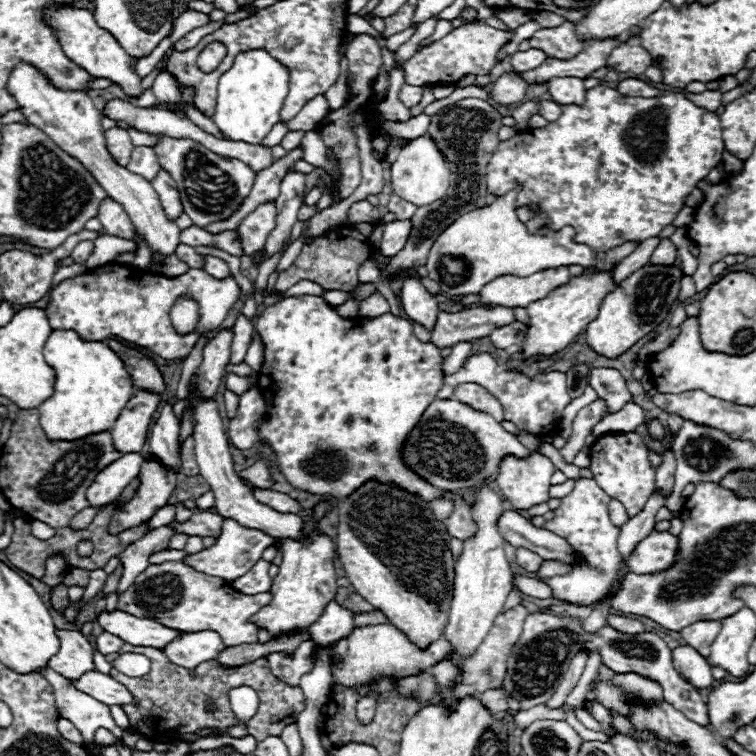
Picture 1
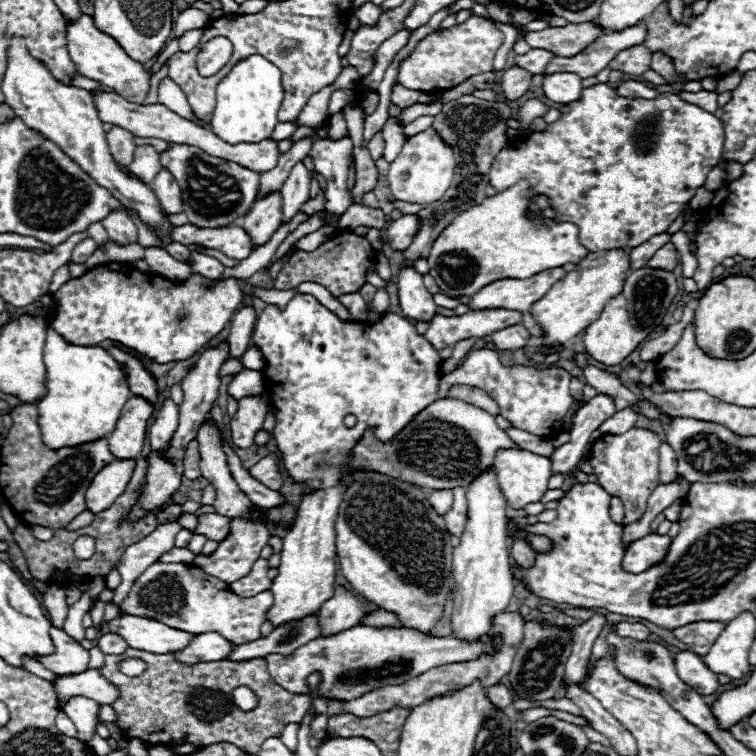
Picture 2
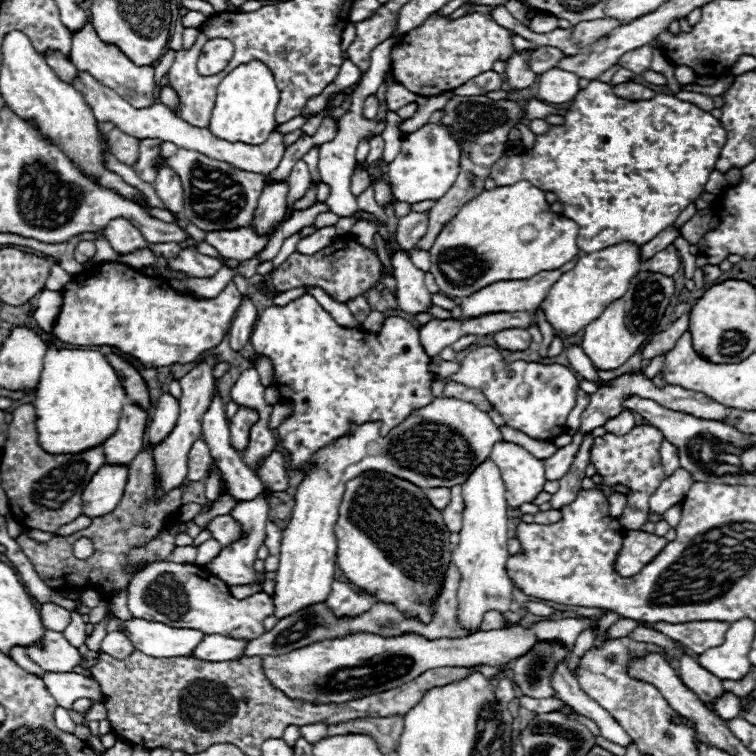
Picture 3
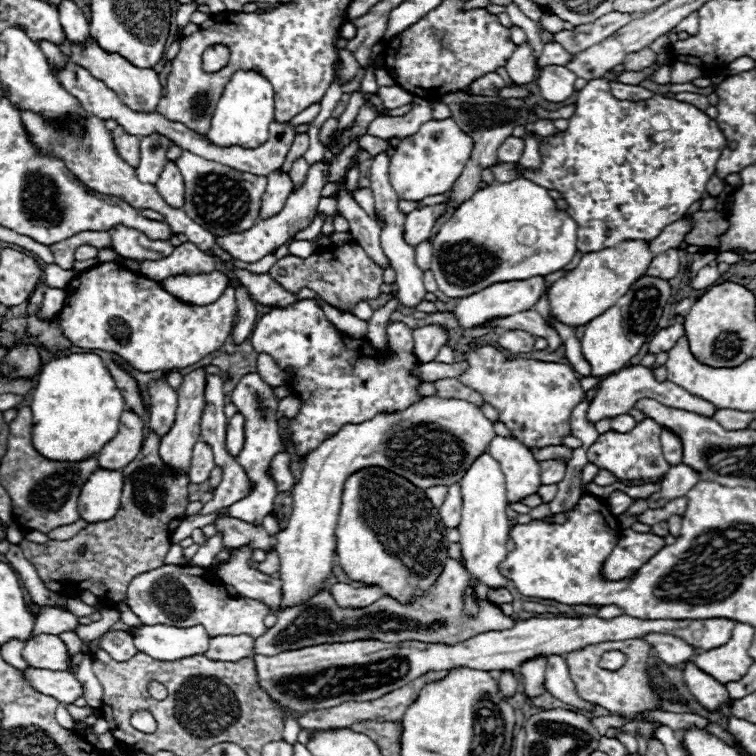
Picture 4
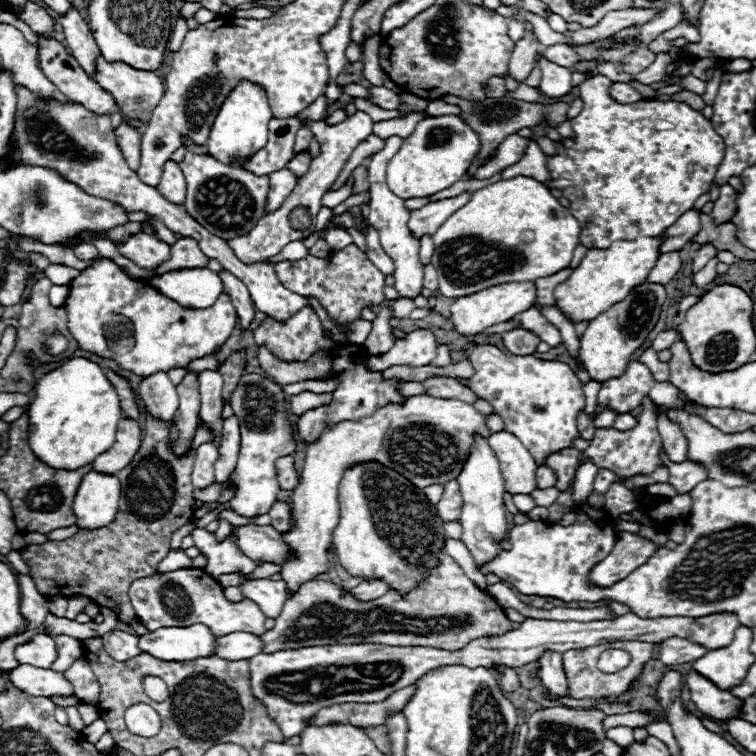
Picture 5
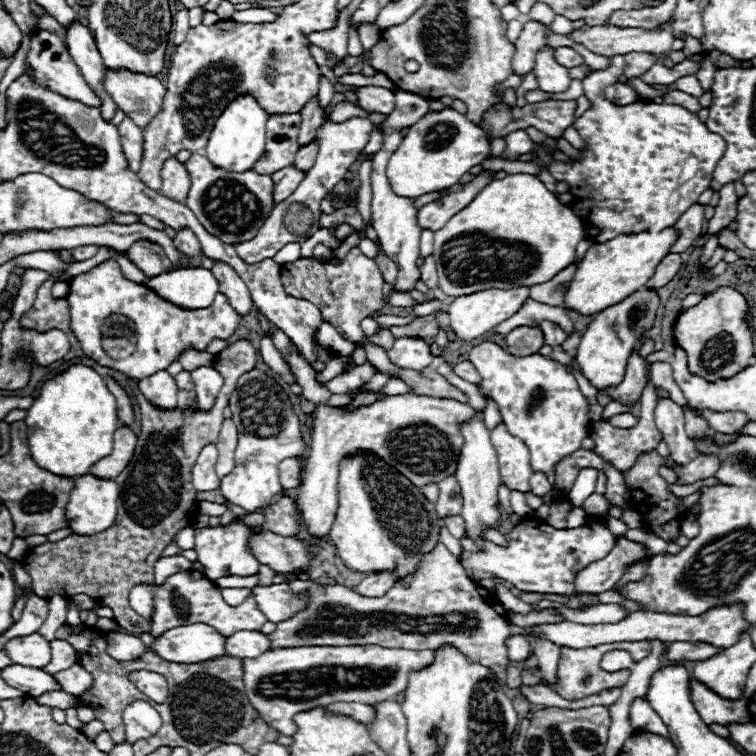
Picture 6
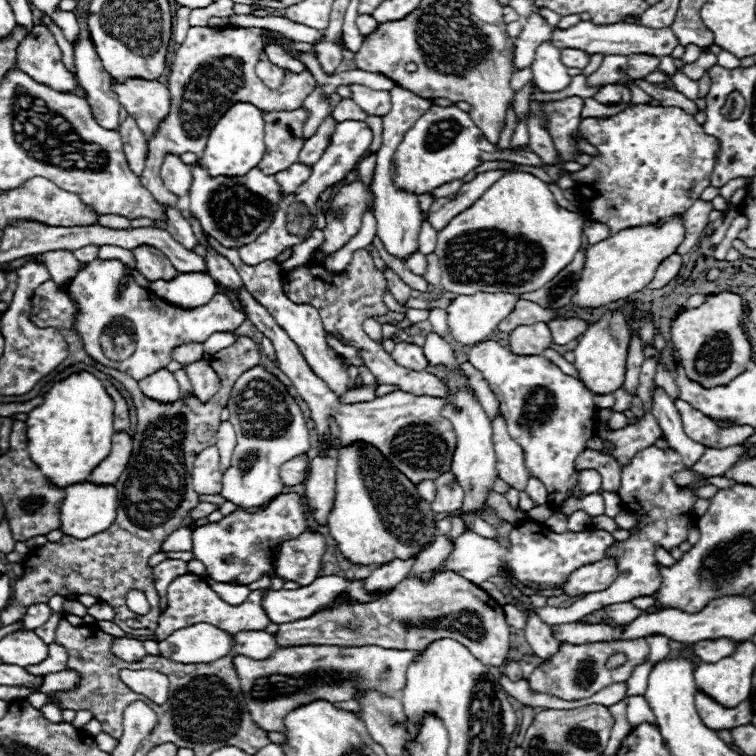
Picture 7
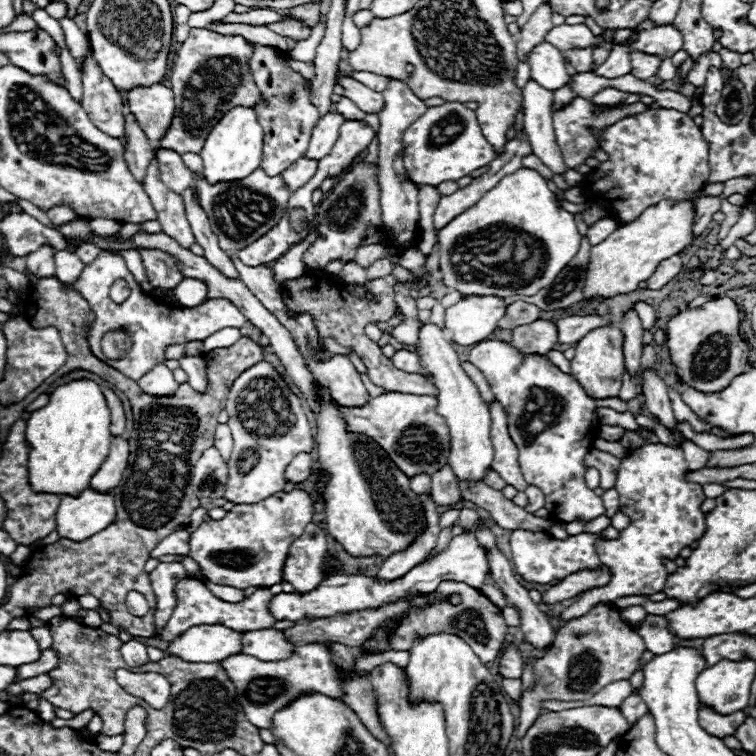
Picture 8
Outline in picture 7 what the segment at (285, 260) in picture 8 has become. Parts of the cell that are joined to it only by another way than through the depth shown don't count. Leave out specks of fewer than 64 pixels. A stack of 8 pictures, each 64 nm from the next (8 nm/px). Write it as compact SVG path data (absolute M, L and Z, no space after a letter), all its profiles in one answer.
M314 230L302 244L296 244L294 246L294 258L290 258L290 260L286 260L286 262L280 264L282 272L288 272L288 270L292 270L298 264L306 264L310 260L310 254L324 242L322 234L324 234L322 230Z

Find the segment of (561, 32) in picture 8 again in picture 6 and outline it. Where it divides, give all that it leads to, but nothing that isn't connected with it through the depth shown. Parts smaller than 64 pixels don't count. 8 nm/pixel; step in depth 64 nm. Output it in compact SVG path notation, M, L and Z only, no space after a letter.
M584 26L576 32L570 32L568 36L602 56L616 56L616 54L628 54L628 52L668 54L672 50L670 30Z

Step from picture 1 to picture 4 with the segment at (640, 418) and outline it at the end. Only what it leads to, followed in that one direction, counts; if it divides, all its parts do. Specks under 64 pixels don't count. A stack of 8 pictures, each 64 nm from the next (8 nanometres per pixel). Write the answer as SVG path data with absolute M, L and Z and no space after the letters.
M630 414L612 418L612 422L610 422L610 428L612 428L614 432L628 432L628 430L632 430L634 426L636 426L636 420L634 420L634 416L630 416Z

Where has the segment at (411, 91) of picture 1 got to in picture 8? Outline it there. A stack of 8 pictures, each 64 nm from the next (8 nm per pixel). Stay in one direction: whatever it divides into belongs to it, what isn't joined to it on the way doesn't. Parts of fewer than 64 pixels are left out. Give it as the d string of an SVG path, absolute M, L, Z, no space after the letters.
M338 78L338 84L344 86L344 96L350 98L366 114L378 114L380 110L384 110L382 92L374 92L352 78Z

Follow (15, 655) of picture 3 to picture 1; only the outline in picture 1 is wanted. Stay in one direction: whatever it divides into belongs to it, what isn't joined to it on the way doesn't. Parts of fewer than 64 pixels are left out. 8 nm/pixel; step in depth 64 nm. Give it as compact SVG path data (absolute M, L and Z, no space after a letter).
M44 670L44 678L52 678L52 688L56 690L56 706L60 710L60 716L70 720L80 734L84 736L84 742L90 744L96 728L108 728L114 736L122 738L124 730L116 726L110 714L110 706L98 702L90 694L84 694L72 686L72 682L54 670Z

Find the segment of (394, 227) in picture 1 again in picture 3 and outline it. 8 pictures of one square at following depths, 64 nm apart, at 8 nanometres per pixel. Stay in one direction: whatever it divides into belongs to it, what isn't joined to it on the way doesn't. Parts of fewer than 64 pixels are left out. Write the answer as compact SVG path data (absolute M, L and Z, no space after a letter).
M410 212L396 222L394 240L402 250L410 250L426 232L428 216L426 212Z

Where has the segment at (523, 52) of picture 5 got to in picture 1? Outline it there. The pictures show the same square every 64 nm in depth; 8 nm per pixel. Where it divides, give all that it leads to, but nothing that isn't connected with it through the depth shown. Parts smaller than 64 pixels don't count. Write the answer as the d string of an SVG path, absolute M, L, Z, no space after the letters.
M510 72L510 74L500 76L500 78L492 84L492 88L490 88L490 98L492 98L496 104L502 104L502 106L506 106L506 104L516 104L516 102L520 102L520 100L524 98L526 88L528 88L528 84L526 84L522 78L514 76L514 74Z

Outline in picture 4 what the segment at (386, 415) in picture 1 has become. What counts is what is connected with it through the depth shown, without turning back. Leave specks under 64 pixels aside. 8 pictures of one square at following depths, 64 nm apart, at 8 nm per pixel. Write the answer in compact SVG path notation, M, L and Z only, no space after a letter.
M308 298L296 302L296 306L286 306L284 310L270 310L268 314L264 314L264 316L256 322L254 332L250 334L250 342L254 344L254 350L256 350L256 352L266 352L266 354L270 354L282 370L294 372L294 378L288 380L288 386L290 386L290 388L294 390L294 394L302 400L302 406L300 406L298 416L294 416L294 418L288 422L286 432L288 432L288 442L292 444L292 448L294 448L294 452L298 454L298 458L304 460L304 456L306 456L308 450L314 450L324 438L330 438L332 434L336 434L336 430L340 430L340 426L346 426L348 422L364 422L364 420L368 420L368 418L374 418L376 414L394 414L396 410L406 410L408 406L412 406L412 402L418 402L420 398L424 398L424 396L420 396L418 390L416 390L416 388L422 384L422 380L410 372L410 370L414 370L416 366L420 366L420 362L416 362L416 356L414 356L414 336L412 336L412 330L410 330L404 322L388 322L388 326L386 326L386 340L388 340L388 352L392 354L392 358L386 360L386 362L380 362L380 356L382 356L382 354L380 354L366 338L352 338L352 336L342 334L342 332L326 318L326 314L322 312L322 308L320 308L314 300L308 300Z

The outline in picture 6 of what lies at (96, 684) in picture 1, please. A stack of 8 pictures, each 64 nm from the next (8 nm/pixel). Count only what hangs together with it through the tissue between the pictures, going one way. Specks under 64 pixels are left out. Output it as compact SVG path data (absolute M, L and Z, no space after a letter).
M12 664L12 666L2 670L2 678L12 688L18 688L18 690L30 694L30 696L42 696L46 692L60 690L60 686L58 686L58 682L54 680L52 674L44 674L44 670L32 668L32 666Z

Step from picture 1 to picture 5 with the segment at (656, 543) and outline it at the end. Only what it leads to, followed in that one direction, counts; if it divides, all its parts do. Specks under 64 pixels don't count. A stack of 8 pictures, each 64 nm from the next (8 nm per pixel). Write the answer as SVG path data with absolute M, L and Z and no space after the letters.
M618 532L614 550L592 568L590 580L596 586L612 586L642 566L656 550L658 546L654 542L640 538L634 532Z

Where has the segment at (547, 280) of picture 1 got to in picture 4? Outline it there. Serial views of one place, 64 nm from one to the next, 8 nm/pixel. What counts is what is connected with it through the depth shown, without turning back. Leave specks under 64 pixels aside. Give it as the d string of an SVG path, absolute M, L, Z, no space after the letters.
M536 276L536 278L528 278L528 280L520 280L520 282L498 282L498 284L492 284L468 298L462 298L454 308L454 316L458 318L462 328L474 328L474 326L480 326L492 318L510 316L516 312L530 310L540 300L540 296L544 292L546 292L544 276Z

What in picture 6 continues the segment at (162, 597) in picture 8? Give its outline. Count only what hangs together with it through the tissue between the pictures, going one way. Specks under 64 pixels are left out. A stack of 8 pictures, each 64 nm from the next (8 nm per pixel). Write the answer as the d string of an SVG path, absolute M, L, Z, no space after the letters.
M166 556L166 558L160 558L154 564L154 580L156 580L156 584L160 584L170 574L176 574L176 572L182 572L182 570L190 570L190 568L192 568L192 562L186 560L184 556Z

